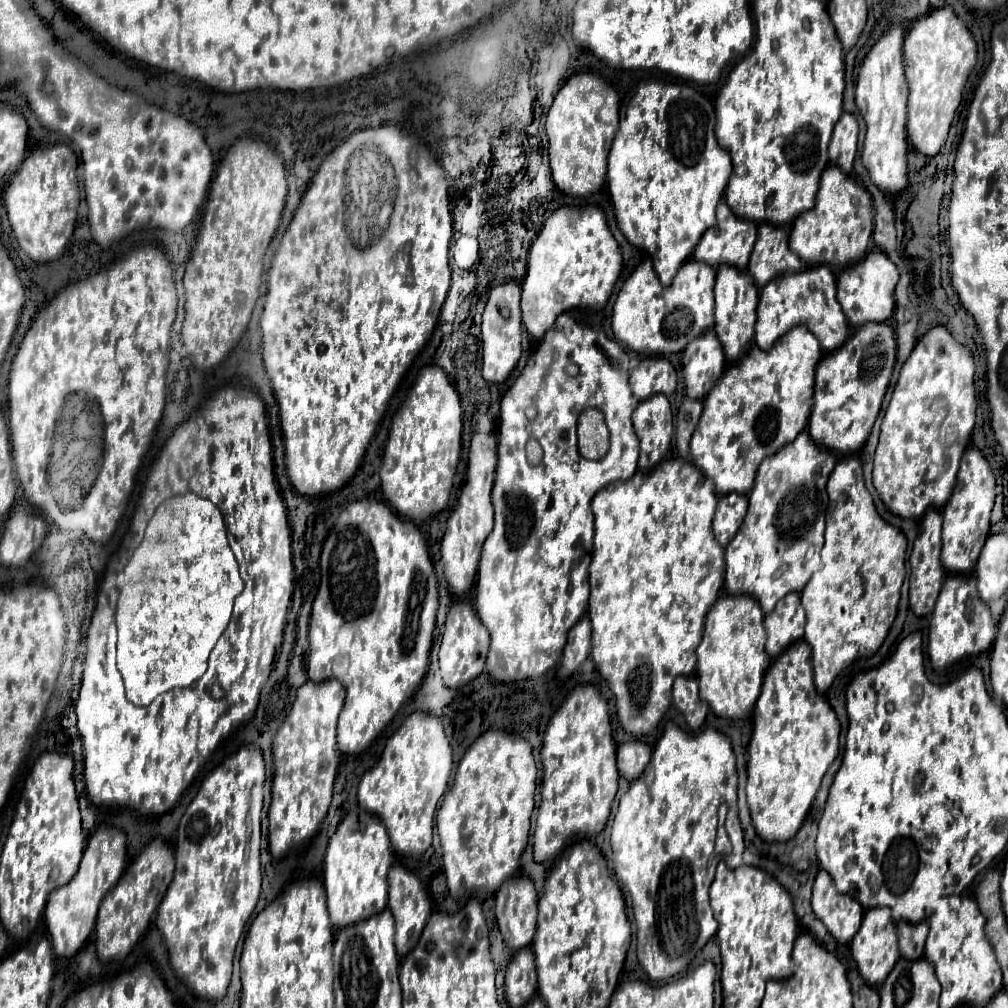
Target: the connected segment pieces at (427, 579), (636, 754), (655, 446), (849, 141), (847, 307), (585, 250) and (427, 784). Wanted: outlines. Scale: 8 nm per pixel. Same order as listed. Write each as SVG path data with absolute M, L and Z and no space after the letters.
M360 499L350 503L322 543L320 587L314 597L308 633L308 677L316 683L338 679L346 687L346 703L338 719L338 747L342 753L360 753L370 747L420 685L428 669L436 609L436 573L418 527L408 519L400 519L384 501Z
M642 741L622 743L616 751L620 775L628 781L642 775L646 763L650 761L650 755L652 755L652 747L648 743L642 743Z
M652 395L640 401L632 415L632 423L640 439L638 467L652 469L666 455L674 433L672 409L666 395Z
M844 113L836 123L830 139L830 161L852 173L852 163L858 151L858 121L852 113Z
M878 247L868 251L866 259L862 263L856 263L854 267L848 267L838 277L838 303L842 305L842 311L850 325L860 327L868 321L888 321L892 317L894 309L894 287L898 283L898 269L888 259L888 255L882 255Z
M598 205L584 207L558 207L542 225L536 241L528 253L528 271L522 283L522 323L528 329L532 339L542 339L542 335L554 325L558 313L568 311L572 307L604 307L608 297L612 295L614 283L622 269L620 247L608 229L604 211Z
M414 711L386 739L378 763L364 773L358 783L358 803L364 811L382 819L388 829L392 849L406 855L420 855L432 843L436 805L448 789L452 771L452 749L440 717Z

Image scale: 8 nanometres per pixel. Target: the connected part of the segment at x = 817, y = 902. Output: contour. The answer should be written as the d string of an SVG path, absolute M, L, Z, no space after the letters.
M822 869L818 871L818 879L814 881L812 909L840 943L852 941L864 915L862 905L850 895L838 893L834 881L830 879L830 873Z

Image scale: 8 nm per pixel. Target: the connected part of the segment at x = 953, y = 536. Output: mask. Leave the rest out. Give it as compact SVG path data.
M970 445L960 461L956 487L952 491L952 497L944 505L944 523L942 523L942 563L948 571L958 571L968 575L974 569L974 563L980 555L980 549L984 547L984 541L990 533L990 513L994 507L994 495L996 495L996 479L994 473L984 459L982 451Z

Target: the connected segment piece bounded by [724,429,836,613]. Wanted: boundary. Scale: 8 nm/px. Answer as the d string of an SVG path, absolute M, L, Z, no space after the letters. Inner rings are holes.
M804 429L792 443L766 457L756 473L744 525L726 547L726 591L754 597L764 613L790 591L802 591L812 575L812 557L824 543L824 515L828 507L826 481L836 457L818 447Z

